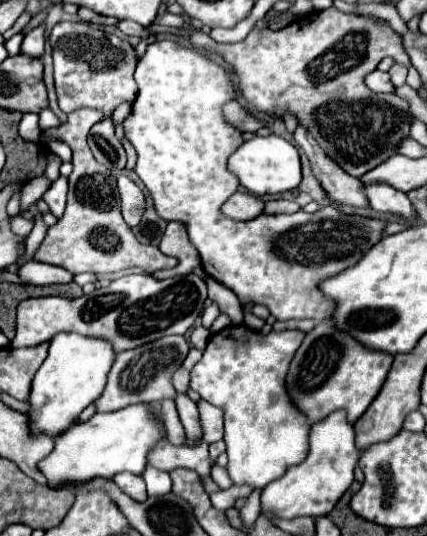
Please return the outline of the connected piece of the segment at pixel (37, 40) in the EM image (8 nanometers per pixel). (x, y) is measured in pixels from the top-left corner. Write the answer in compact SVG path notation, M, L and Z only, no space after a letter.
M38 26L32 32L28 32L24 36L22 42L22 50L24 56L32 56L32 58L42 58L44 56L44 28Z

